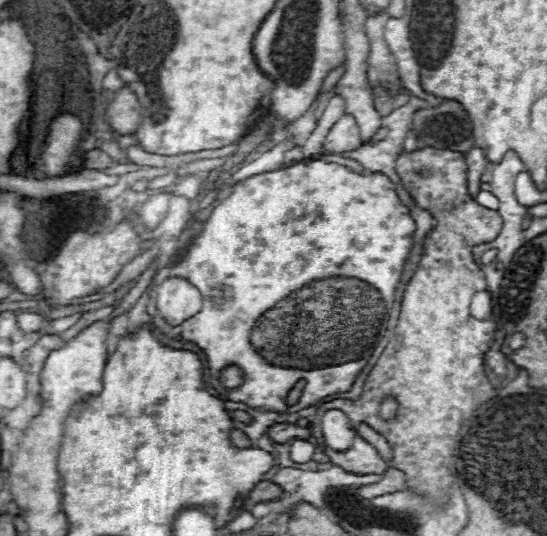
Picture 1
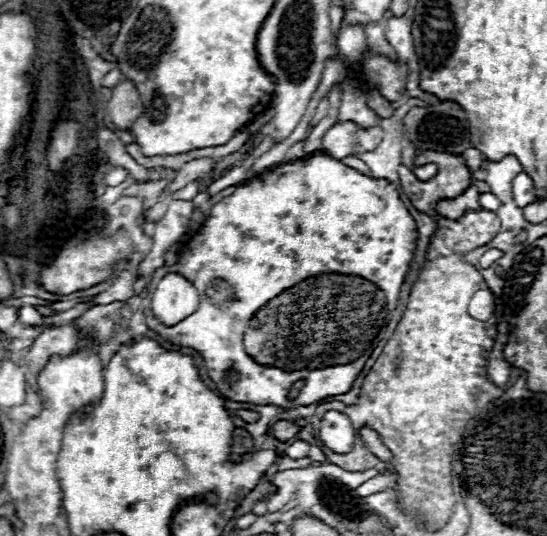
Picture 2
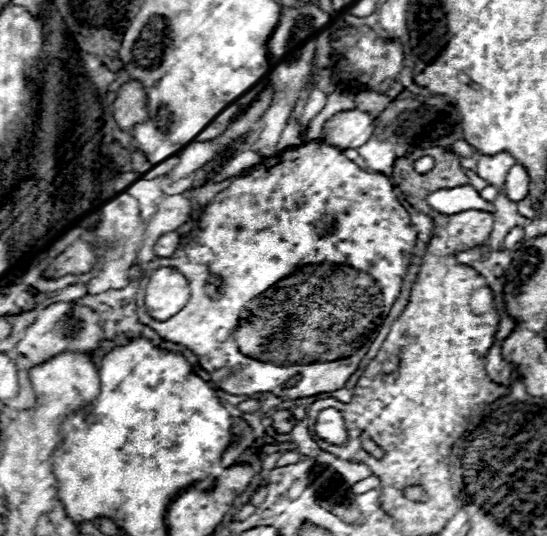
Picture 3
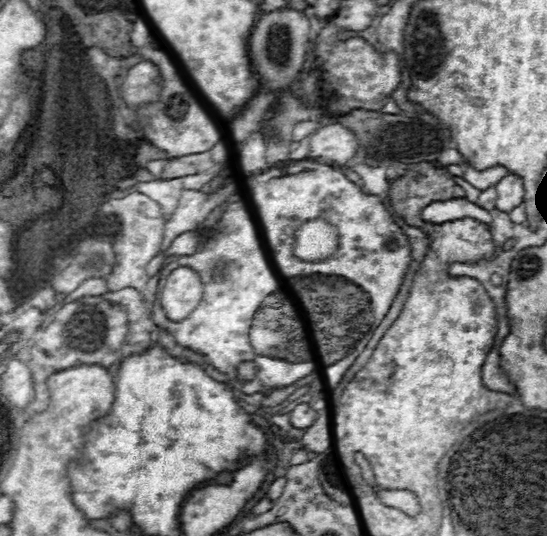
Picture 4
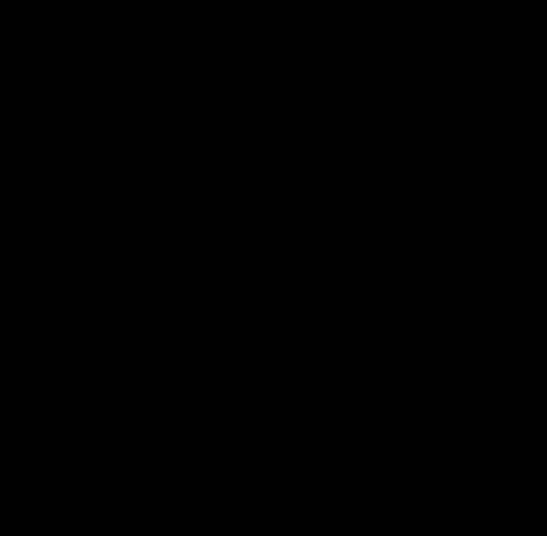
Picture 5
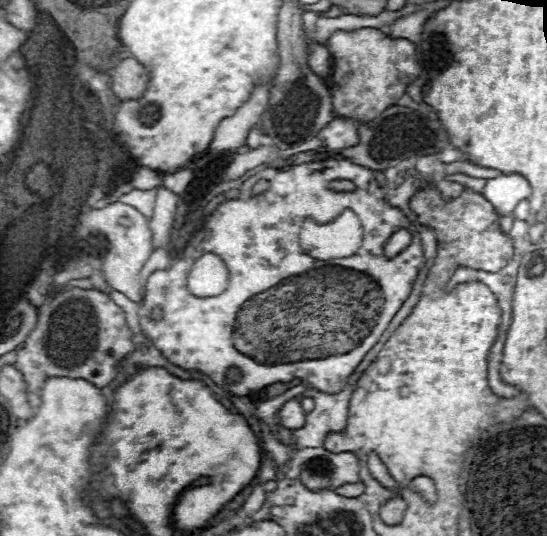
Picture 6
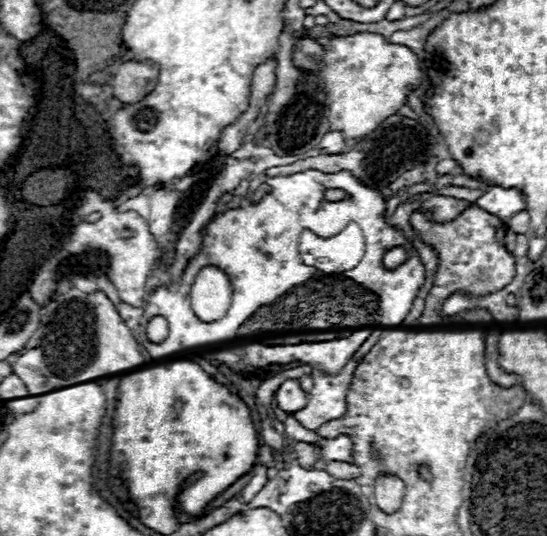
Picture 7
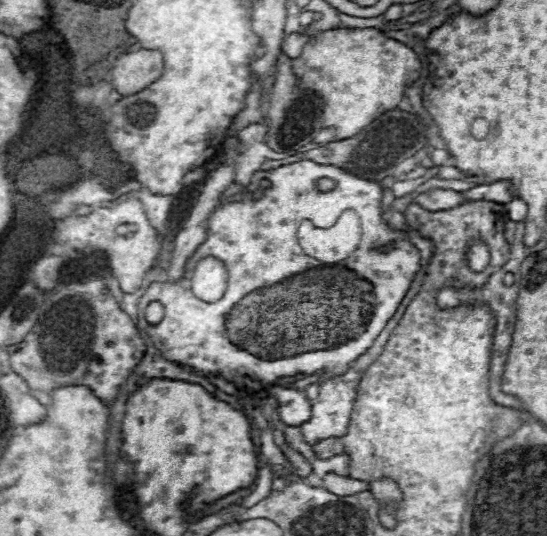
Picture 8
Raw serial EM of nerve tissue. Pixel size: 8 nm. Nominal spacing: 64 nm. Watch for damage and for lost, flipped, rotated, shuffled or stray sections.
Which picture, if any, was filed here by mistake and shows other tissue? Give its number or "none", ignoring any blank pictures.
none

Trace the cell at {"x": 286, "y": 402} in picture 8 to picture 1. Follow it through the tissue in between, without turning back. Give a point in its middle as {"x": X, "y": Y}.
{"x": 282, "y": 433}

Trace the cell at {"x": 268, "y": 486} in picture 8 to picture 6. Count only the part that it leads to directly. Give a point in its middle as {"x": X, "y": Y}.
{"x": 256, "y": 500}

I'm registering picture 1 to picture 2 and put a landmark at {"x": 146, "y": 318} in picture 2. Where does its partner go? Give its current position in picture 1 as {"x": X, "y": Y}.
{"x": 146, "y": 318}

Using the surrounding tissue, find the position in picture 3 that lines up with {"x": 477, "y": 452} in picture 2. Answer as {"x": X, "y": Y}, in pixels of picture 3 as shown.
{"x": 475, "y": 449}

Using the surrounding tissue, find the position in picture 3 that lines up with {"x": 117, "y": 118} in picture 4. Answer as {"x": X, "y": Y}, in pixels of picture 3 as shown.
{"x": 111, "y": 130}

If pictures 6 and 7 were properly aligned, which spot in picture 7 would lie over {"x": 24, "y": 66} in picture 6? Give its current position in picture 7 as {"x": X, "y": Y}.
{"x": 25, "y": 73}

